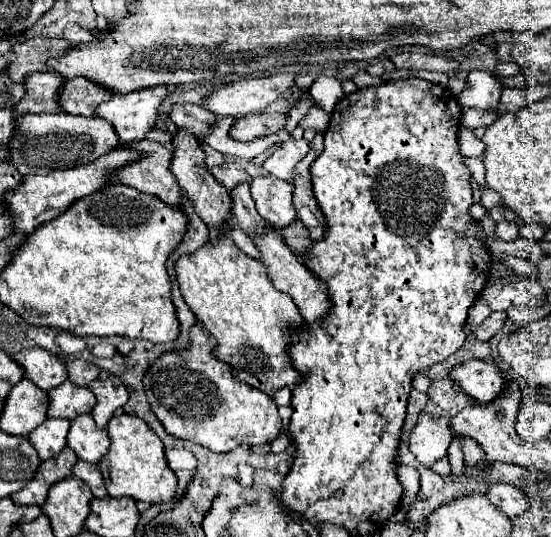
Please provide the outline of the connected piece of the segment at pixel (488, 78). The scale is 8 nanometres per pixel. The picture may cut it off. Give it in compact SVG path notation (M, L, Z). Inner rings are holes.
M473 69L467 75L467 87L461 95L457 95L463 109L475 107L475 109L491 109L497 107L501 97L503 83L501 79L485 69Z

